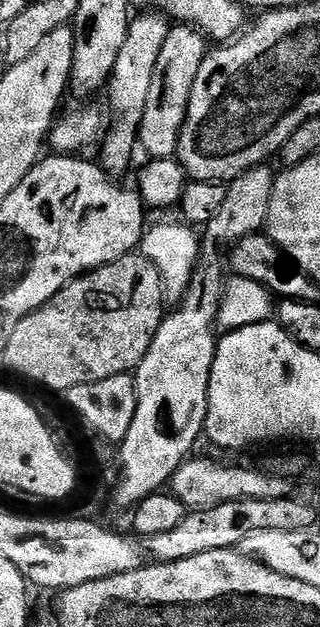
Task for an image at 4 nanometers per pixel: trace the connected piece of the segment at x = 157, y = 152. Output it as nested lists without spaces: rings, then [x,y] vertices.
[[[174,25],[168,33],[168,41],[164,41],[164,49],[160,49],[160,61],[156,61],[156,75],[152,77],[152,90],[148,93],[148,105],[144,105],[142,120],[138,126],[138,143],[147,151],[150,159],[172,159],[177,156],[178,142],[182,126],[188,113],[188,97],[192,97],[192,85],[196,85],[196,73],[200,73],[200,65],[208,54],[207,36],[193,25]]]

